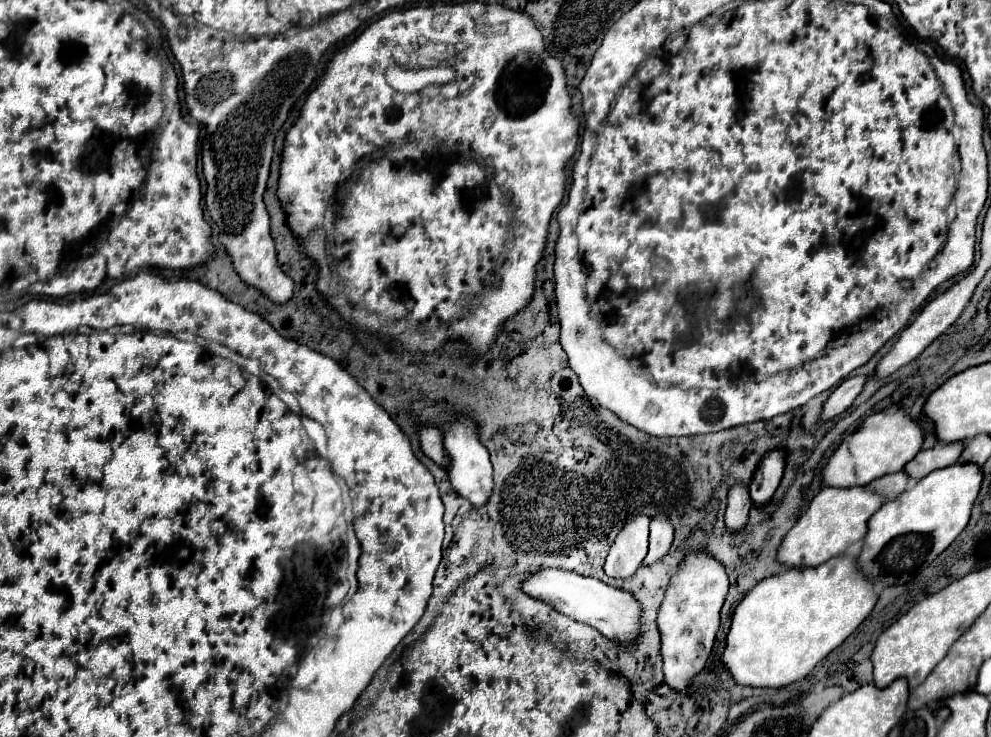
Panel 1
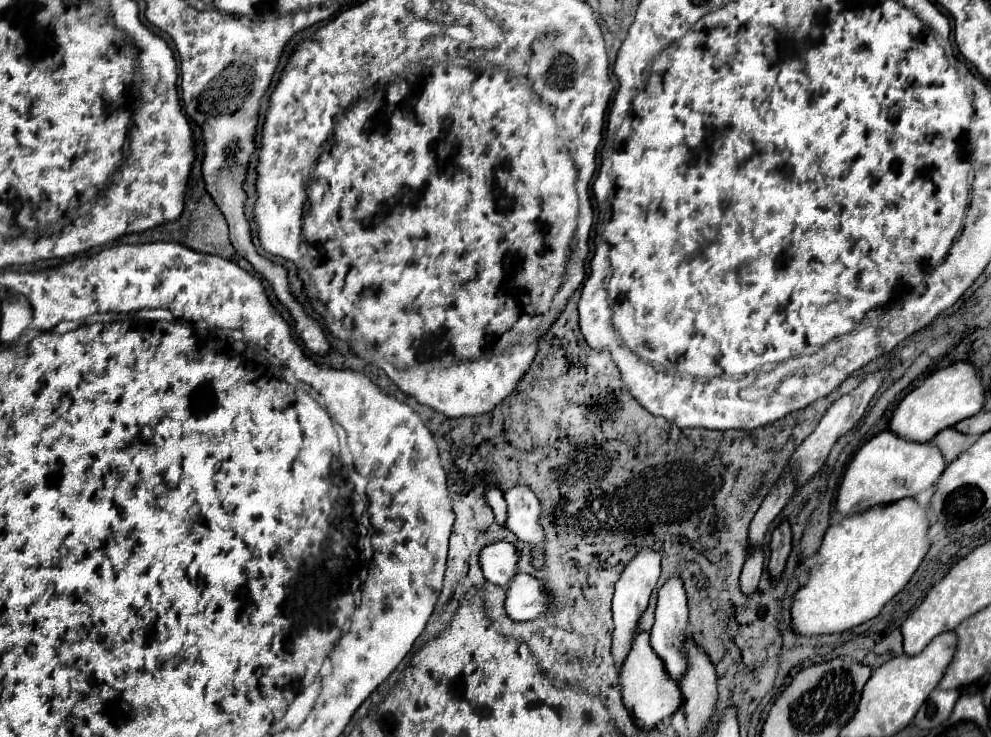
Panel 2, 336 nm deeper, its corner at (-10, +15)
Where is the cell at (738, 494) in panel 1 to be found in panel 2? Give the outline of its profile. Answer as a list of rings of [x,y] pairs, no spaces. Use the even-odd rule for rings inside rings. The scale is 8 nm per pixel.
[[[754,550],[746,558],[744,568],[742,568],[742,576],[740,576],[740,590],[742,590],[742,594],[750,596],[750,594],[754,594],[758,590],[758,582],[760,582],[762,570],[764,570],[762,550]]]

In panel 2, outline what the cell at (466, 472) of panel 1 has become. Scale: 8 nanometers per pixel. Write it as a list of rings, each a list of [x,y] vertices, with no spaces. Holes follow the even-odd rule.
[[[526,486],[510,488],[508,492],[504,492],[504,498],[508,502],[506,526],[516,534],[518,540],[530,544],[532,566],[538,570],[544,568],[546,566],[546,558],[544,558],[546,534],[540,524],[540,500]]]

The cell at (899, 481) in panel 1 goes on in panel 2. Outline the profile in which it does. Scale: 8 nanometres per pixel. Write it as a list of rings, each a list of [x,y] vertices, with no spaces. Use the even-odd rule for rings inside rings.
[[[946,428],[946,430],[942,430],[934,436],[934,442],[940,446],[946,462],[950,464],[972,442],[972,438],[966,436],[966,434],[960,434],[956,428]]]

